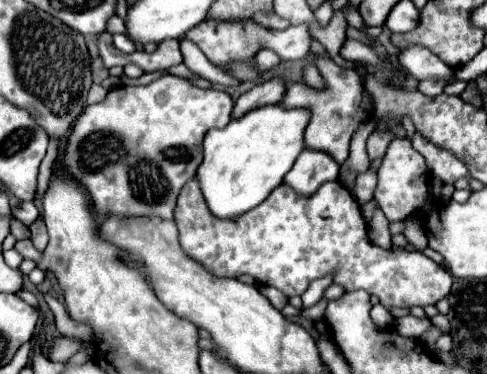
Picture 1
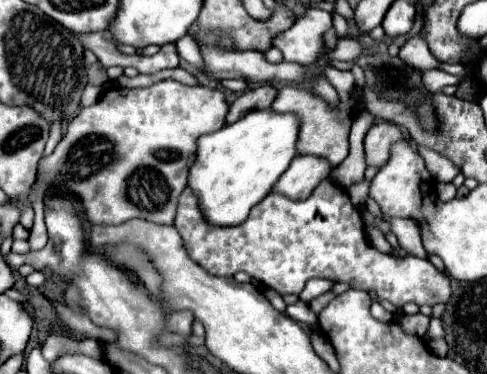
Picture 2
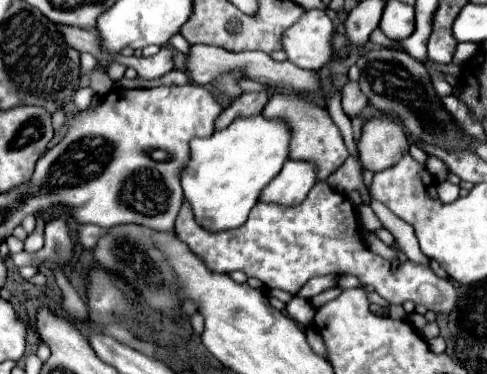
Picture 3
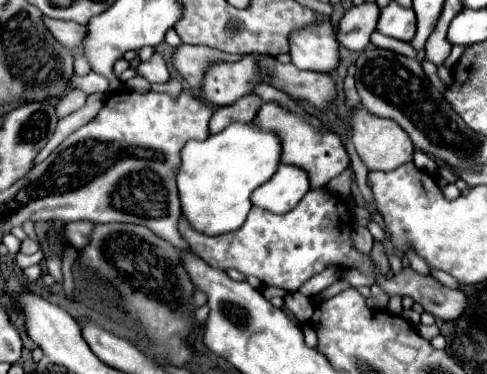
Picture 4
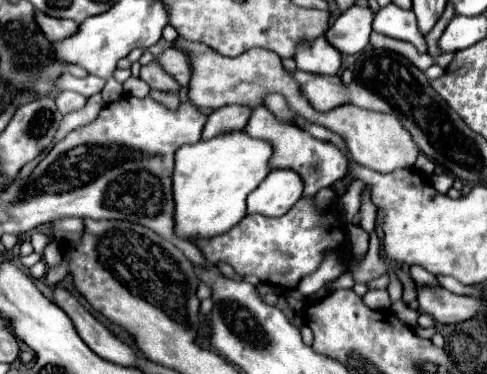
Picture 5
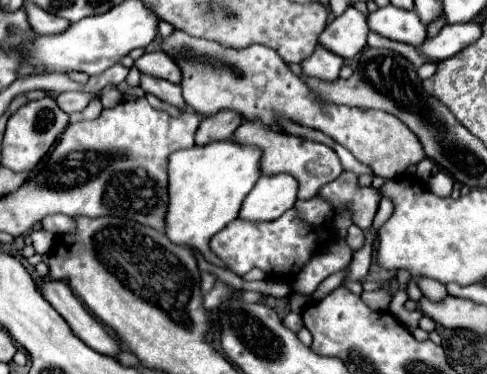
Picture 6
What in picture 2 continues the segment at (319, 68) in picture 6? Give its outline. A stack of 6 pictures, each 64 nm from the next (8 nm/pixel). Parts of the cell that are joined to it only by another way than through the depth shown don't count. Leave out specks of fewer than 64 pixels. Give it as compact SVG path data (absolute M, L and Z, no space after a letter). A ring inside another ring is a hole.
M308 8L292 28L276 36L274 46L284 54L284 60L302 66L314 64L324 52L324 34L332 28L332 18L324 10Z

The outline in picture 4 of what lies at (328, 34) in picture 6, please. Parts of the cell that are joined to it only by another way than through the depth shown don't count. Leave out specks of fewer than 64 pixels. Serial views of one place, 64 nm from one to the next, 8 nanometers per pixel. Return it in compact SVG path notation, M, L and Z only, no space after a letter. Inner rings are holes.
M364 2L352 6L340 20L336 30L336 40L348 50L364 50L370 42L370 34L376 30L380 8L378 4Z

